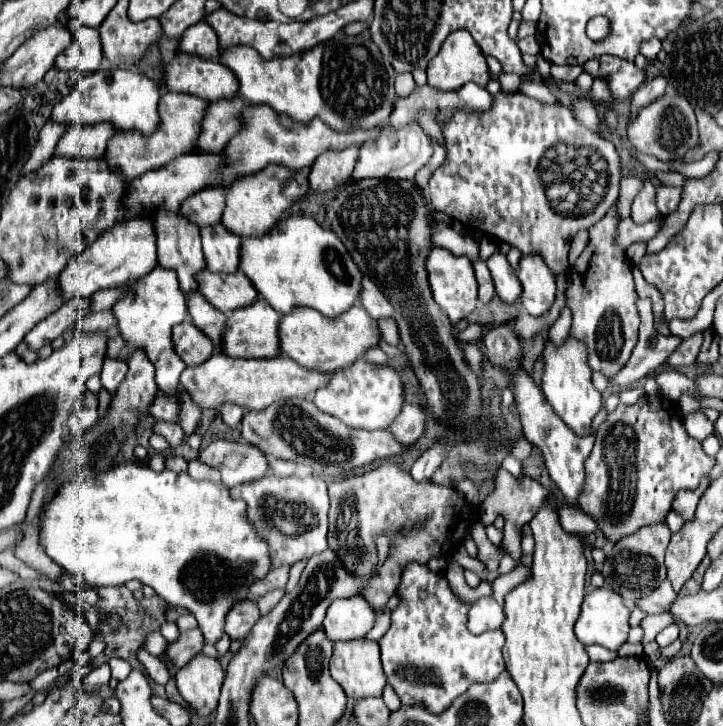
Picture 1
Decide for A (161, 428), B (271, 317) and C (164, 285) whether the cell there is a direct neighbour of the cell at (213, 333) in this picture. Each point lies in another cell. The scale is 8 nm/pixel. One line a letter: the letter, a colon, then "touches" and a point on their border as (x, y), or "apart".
A: apart
B: touches (224, 333)
C: touches (186, 307)

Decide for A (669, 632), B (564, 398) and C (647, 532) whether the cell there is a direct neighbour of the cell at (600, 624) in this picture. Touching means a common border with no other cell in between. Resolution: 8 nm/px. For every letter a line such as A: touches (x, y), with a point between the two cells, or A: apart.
A: apart
B: apart
C: touches (619, 595)

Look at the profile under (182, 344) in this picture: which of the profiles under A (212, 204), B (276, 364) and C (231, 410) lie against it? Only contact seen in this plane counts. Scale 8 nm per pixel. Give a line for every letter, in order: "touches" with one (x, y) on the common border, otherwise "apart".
A: apart
B: touches (203, 362)
C: apart

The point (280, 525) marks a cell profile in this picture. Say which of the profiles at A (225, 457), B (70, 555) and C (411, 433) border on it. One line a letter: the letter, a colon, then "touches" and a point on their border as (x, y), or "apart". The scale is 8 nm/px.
A: touches (249, 482)
B: touches (253, 525)
C: apart

